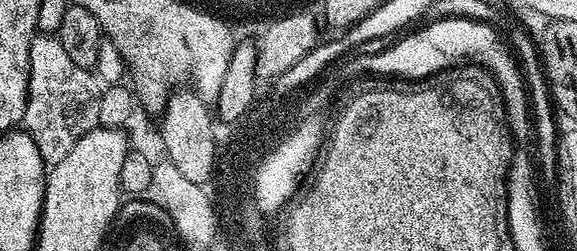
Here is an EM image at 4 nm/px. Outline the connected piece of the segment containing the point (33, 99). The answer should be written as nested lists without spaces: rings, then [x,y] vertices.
[[[56,36],[34,37],[29,51],[29,98],[23,129],[39,147],[46,166],[59,164],[83,135],[98,128],[100,90],[96,74],[72,62]]]

